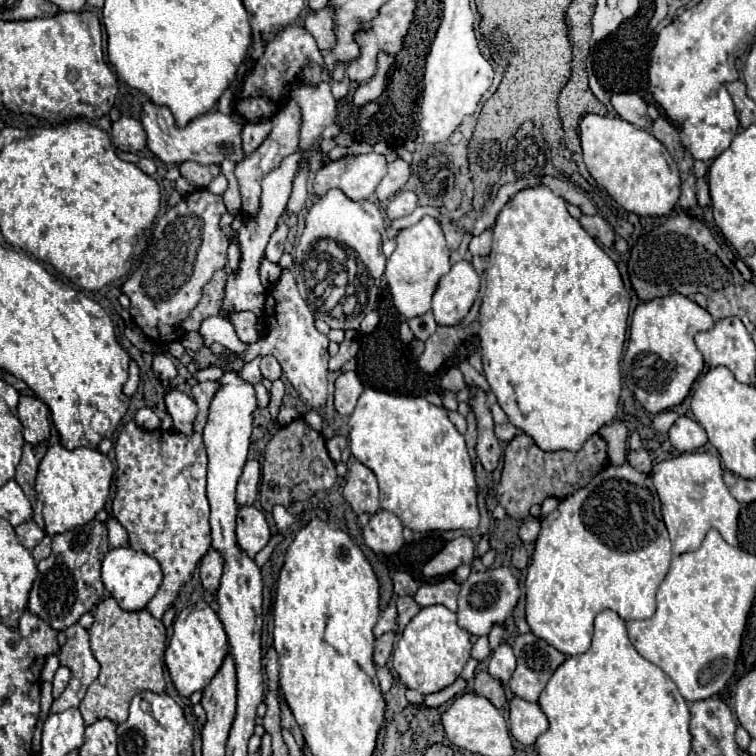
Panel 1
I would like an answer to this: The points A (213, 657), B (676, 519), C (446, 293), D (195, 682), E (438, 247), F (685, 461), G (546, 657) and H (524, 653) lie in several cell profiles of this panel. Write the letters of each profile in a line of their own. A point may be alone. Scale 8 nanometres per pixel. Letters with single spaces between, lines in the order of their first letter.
A D
B F
C
E
G H

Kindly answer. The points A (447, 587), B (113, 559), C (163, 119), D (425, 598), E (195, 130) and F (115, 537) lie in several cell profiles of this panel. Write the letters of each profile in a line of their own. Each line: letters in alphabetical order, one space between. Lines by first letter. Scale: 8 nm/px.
A D
B
C E
F

